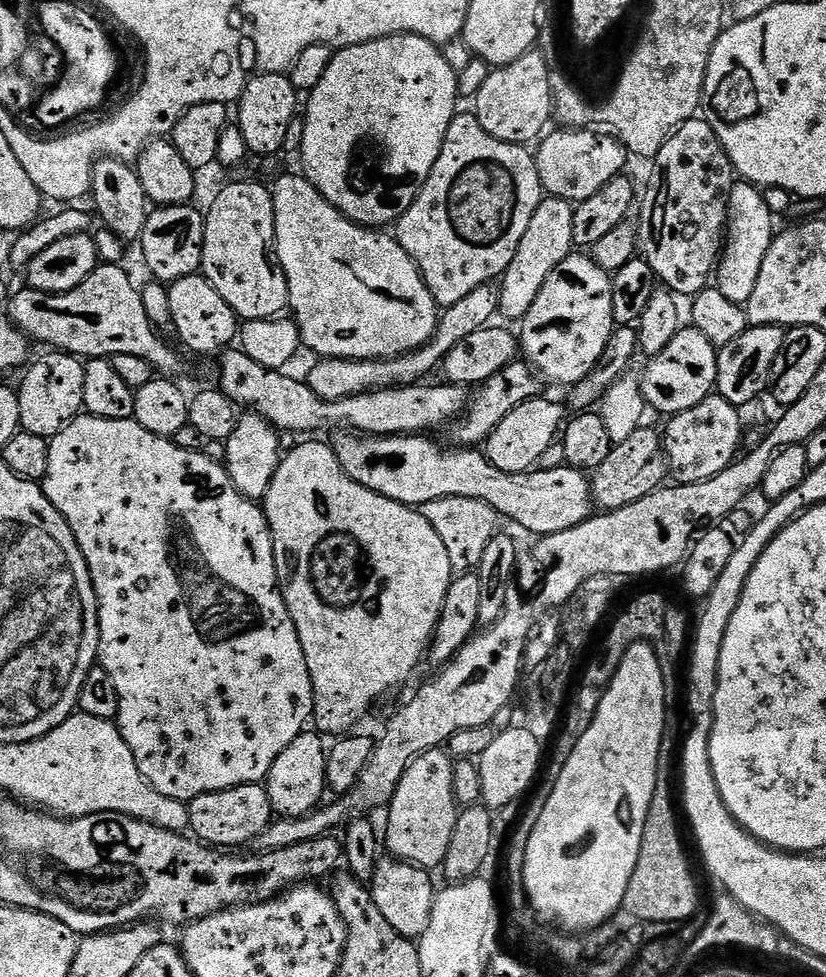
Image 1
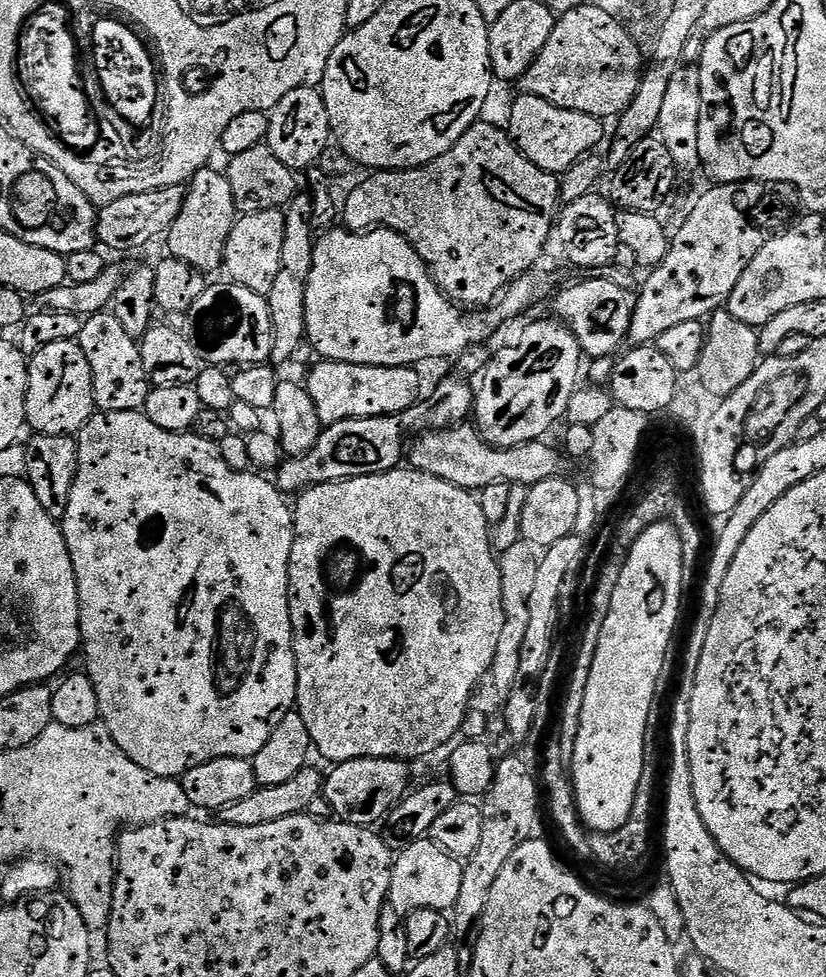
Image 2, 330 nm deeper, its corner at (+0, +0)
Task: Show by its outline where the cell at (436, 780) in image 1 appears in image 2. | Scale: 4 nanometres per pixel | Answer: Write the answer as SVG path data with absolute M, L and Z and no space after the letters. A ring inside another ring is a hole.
M432 839L414 840L401 847L392 866L392 881L388 891L388 904L395 912L405 914L416 910L455 909L458 894L462 890L464 864Z

